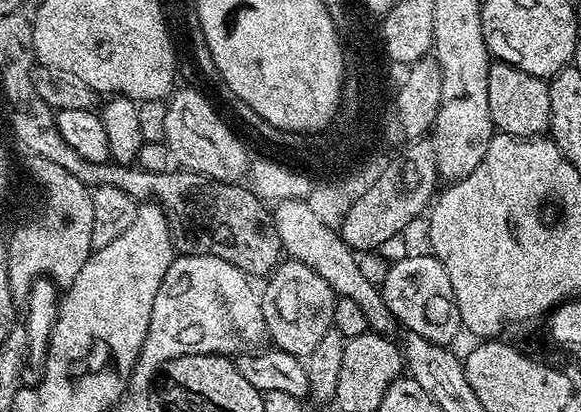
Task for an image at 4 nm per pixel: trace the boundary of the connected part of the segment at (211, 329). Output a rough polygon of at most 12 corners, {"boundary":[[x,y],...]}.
{"boundary":[[217,256],[174,258],[127,383],[146,395],[186,354],[268,341],[252,279]]}

